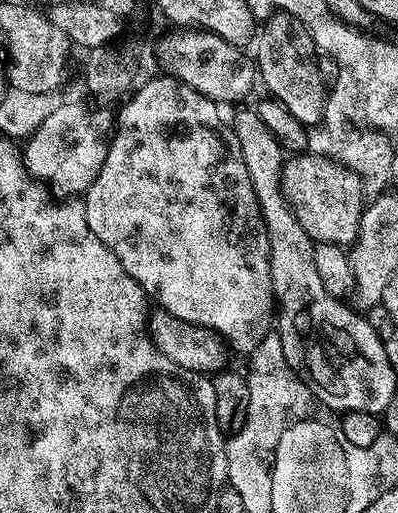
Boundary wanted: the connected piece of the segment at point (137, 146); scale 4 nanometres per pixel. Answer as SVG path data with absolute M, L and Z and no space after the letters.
M163 76L152 78L124 107L114 122L110 134L106 160L98 172L98 176L88 185L82 201L86 208L86 224L90 224L90 232L118 256L122 268L134 276L134 280L159 309L178 316L178 320L186 320L195 326L205 326L215 330L221 338L230 343L231 349L250 352L256 347L258 339L269 329L268 313L274 310L272 277L270 276L270 252L268 237L264 227L264 219L260 216L260 205L256 202L256 193L250 180L250 172L246 168L246 160L242 156L242 148L238 148L238 140L227 125L220 123L220 110L213 99L200 94L177 78Z

